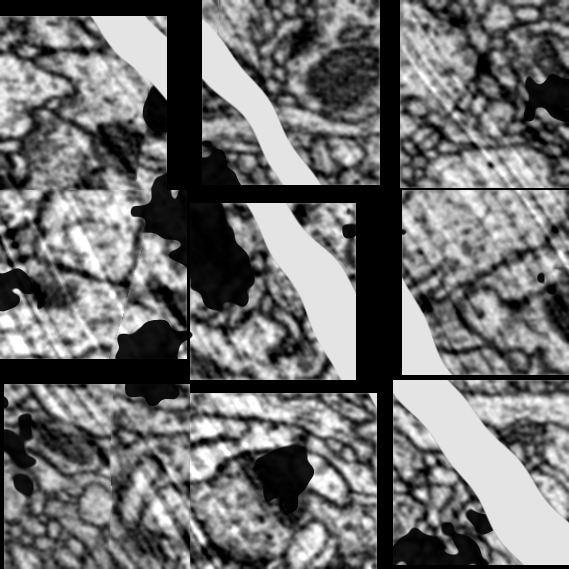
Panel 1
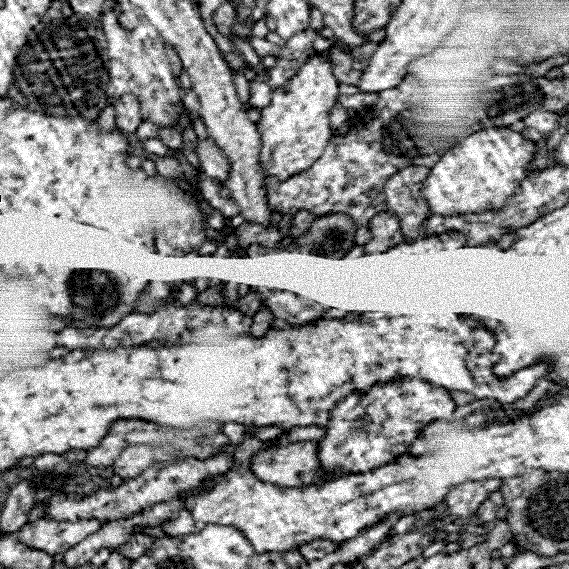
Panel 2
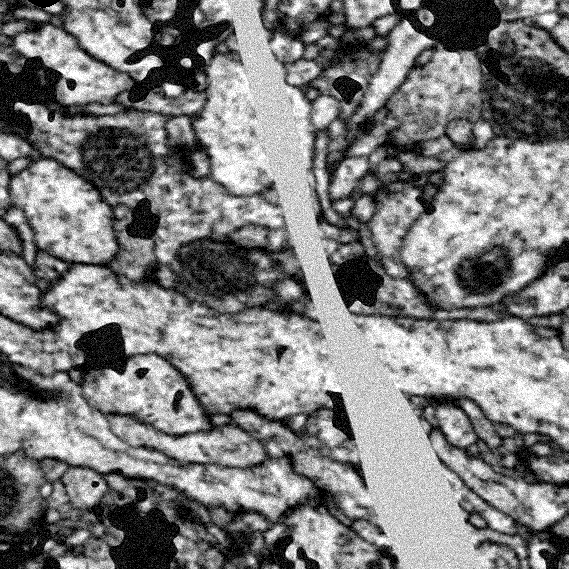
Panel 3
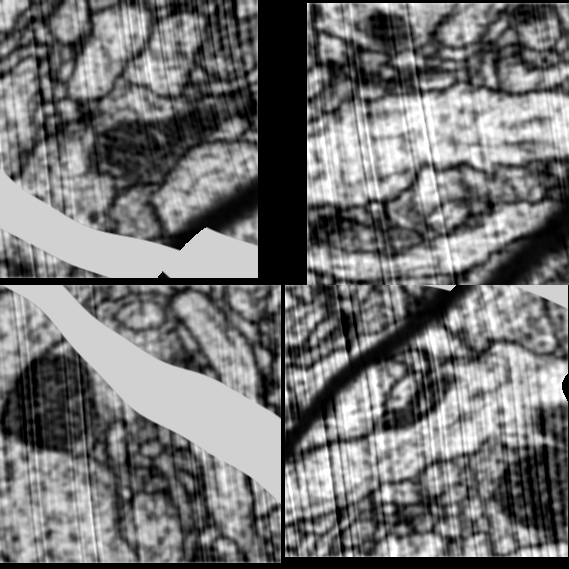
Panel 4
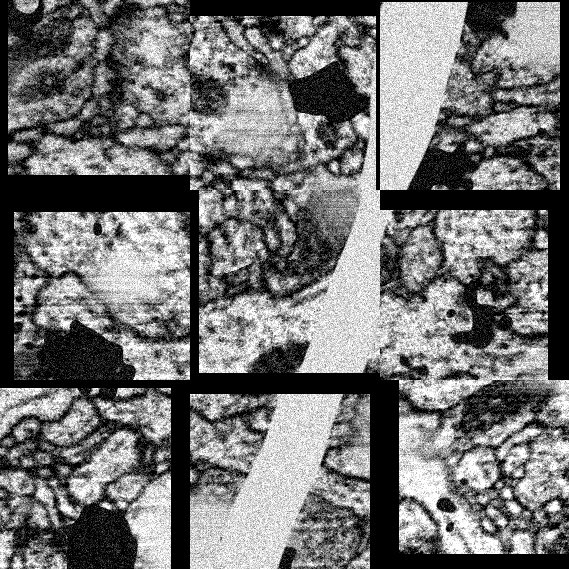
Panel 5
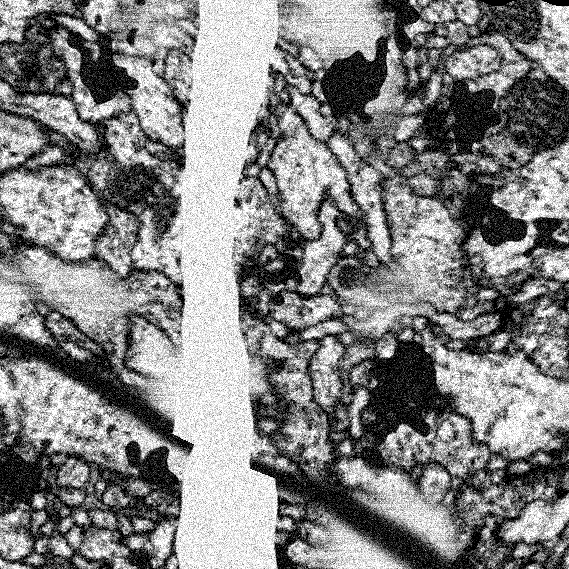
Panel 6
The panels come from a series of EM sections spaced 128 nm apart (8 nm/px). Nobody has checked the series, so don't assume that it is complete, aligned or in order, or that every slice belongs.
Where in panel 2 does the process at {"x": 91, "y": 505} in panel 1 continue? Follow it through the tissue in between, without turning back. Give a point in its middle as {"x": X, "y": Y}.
{"x": 463, "y": 500}

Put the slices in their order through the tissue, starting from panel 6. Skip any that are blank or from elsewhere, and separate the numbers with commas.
6, 4, 2, 3, 5, 1

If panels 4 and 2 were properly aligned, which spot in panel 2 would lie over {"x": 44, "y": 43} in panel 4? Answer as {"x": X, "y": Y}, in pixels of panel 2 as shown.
{"x": 329, "y": 55}

